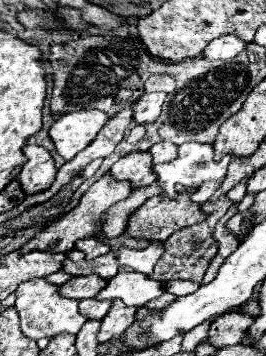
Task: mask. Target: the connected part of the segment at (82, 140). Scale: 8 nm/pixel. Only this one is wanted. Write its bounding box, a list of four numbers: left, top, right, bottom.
[49,109,109,161]

